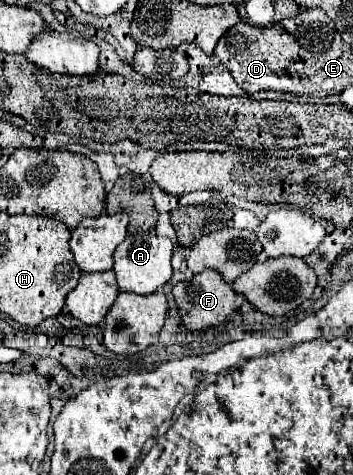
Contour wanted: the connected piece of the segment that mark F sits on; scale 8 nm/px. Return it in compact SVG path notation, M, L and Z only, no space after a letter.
M206 268L204 272L196 274L192 280L176 284L172 288L172 294L176 298L182 322L190 330L208 330L212 326L218 326L226 316L236 312L242 306L242 302L246 300L242 294L236 294L232 290L232 286L226 280L222 280L220 272L214 270L214 268Z

